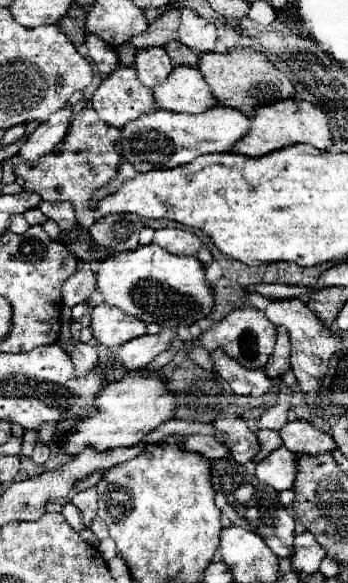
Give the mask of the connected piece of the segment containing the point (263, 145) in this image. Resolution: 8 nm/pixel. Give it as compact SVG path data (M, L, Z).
M295 97L257 107L251 115L251 131L243 139L239 139L239 143L235 145L235 153L257 157L293 143L307 143L321 151L325 151L331 145L331 133L329 133L325 113L317 105Z

